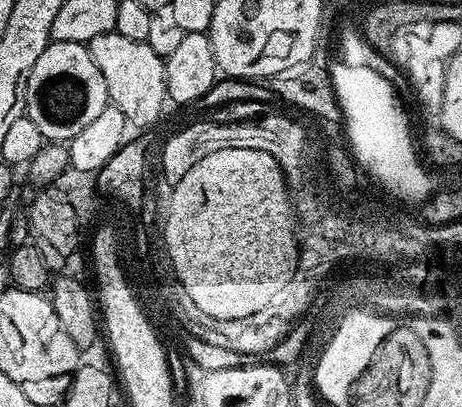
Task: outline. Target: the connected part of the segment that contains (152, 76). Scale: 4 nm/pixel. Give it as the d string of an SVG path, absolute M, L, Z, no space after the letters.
M117 30L91 37L87 44L91 61L99 65L99 73L103 73L103 81L107 81L110 104L119 108L130 124L155 122L161 115L161 106L167 103L165 59L157 56L151 44L121 36Z

